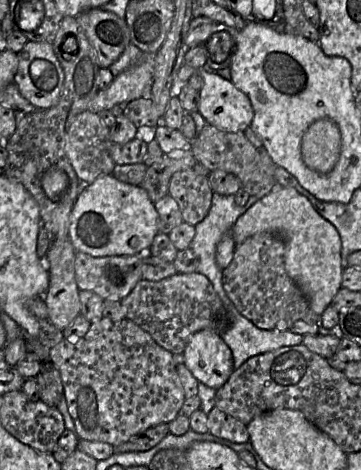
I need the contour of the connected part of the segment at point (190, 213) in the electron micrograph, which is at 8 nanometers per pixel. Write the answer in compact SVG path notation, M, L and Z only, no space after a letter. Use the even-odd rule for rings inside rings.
M192 168L176 172L169 182L168 195L178 203L183 221L193 226L207 216L213 194L208 177Z

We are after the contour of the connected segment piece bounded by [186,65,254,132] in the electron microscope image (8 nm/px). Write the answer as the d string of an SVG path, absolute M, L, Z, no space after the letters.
M188 65L186 66L193 70L193 74L199 73L203 78L203 86L199 90L198 111L203 116L207 124L228 132L243 132L246 130L250 126L254 117L254 110L249 97L236 88L231 80L224 79L215 73L211 73L203 67L193 68Z

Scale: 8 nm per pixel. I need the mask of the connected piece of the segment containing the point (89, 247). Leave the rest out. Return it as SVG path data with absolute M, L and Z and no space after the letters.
M104 175L89 184L76 199L70 216L69 240L76 251L93 257L145 253L158 234L158 214L147 192Z

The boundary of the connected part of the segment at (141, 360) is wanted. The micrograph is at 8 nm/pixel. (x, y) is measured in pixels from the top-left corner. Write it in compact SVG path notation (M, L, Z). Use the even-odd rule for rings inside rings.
M103 317L91 323L88 332L76 342L62 340L50 348L49 361L58 369L68 412L79 440L106 442L113 447L128 441L146 429L169 423L180 413L185 401L173 354L130 320L119 322Z

